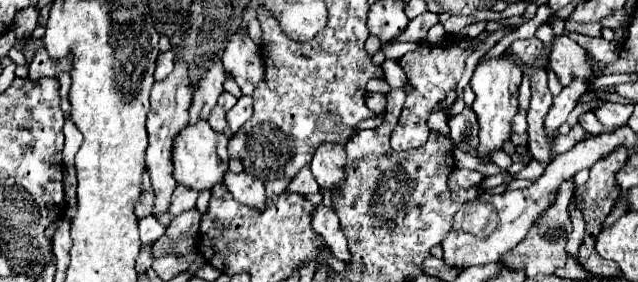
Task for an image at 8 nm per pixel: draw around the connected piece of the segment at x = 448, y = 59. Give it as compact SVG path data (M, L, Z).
M437 23L437 25L433 25L429 29L425 45L421 45L413 53L407 53L407 55L401 57L401 67L407 73L407 79L409 79L409 85L413 87L413 93L407 95L401 117L399 117L399 121L397 121L397 125L395 125L393 133L391 133L391 147L395 151L409 151L409 149L417 149L417 147L425 145L425 141L427 141L427 137L431 133L429 127L427 127L427 117L431 115L431 109L461 79L465 59L471 53L471 51L467 51L463 47L467 47L467 43L463 45L463 43L453 41L453 37L445 33L443 25Z

